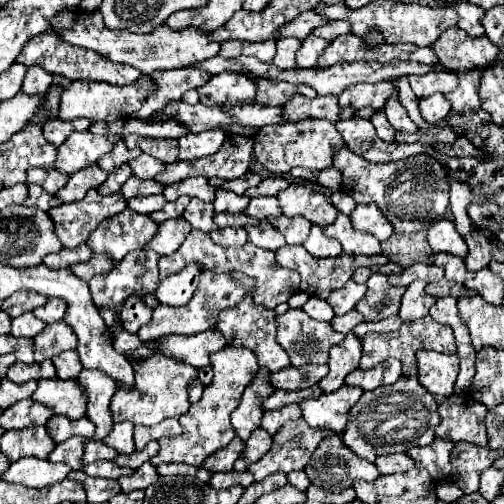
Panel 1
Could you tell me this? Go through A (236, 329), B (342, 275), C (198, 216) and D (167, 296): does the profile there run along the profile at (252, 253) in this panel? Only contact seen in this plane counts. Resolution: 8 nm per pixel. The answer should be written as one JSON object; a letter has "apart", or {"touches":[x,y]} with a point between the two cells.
{"A":{"touches":[253,288]},"B":{"touches":[289,268]},"C":{"touches":[201,230]},"D":{"touches":[183,268]}}

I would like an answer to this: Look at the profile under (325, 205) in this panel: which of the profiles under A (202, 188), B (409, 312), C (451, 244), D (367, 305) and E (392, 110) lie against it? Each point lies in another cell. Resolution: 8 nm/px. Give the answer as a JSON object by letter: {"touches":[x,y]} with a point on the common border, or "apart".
{"A":"apart","B":"apart","C":"apart","D":"apart","E":"apart"}

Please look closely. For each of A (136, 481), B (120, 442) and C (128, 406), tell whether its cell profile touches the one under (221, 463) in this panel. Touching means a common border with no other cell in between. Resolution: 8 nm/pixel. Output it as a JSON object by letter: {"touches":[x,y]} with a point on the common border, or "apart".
{"A":"apart","B":"apart","C":"apart"}

